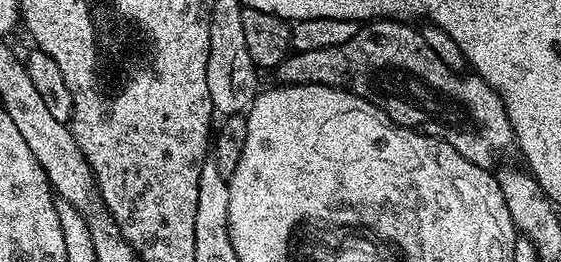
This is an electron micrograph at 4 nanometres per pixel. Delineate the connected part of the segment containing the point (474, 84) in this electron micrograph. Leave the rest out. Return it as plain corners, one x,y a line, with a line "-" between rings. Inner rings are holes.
375,19
363,24
348,43
340,43
340,47
320,47
320,51
291,52
277,67
277,80
283,85
336,85
348,87
351,93
371,101
378,109
382,110
386,120
402,127
409,122
415,130
421,131
428,137
438,137
447,141
468,163
476,163
476,167
490,169
499,164
498,156
506,148
515,144
512,123
508,119
508,111
504,111
504,103
500,95
484,79
477,75
463,75
461,72
449,70
437,58
435,52
428,47
421,32
413,29
413,24
402,19
-
410,77
422,85
431,85
442,97
455,101
466,112
466,118
454,117
451,121
441,121
438,118
438,101
434,97
410,97

